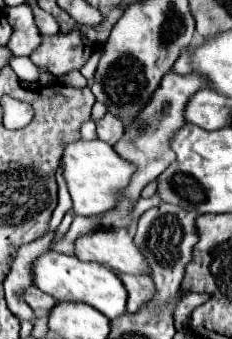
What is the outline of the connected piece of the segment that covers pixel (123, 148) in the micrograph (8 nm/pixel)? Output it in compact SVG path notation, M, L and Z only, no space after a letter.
M169 71L161 85L157 87L157 91L153 93L151 101L147 103L147 107L139 113L139 117L131 123L131 127L123 133L123 137L115 143L115 151L137 165L137 171L127 187L127 191L123 191L121 199L137 199L141 189L157 179L157 175L161 175L161 171L165 171L165 167L173 161L173 149L171 149L171 139L173 135L185 125L185 103L189 103L189 99L201 89L205 87L205 79L201 79L201 75L179 75L175 71Z

